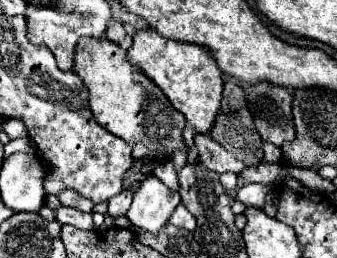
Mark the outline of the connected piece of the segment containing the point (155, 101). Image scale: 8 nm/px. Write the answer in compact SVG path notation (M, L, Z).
M81 37L75 45L73 71L83 79L89 91L89 107L95 121L113 135L125 139L135 159L147 157L153 163L163 163L175 149L187 149L181 137L185 127L183 113L169 103L165 93L139 67L129 63L125 49L117 43Z

